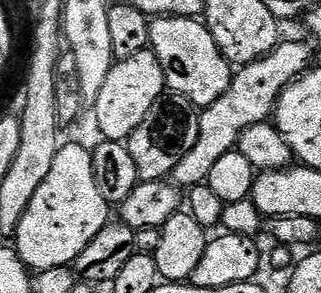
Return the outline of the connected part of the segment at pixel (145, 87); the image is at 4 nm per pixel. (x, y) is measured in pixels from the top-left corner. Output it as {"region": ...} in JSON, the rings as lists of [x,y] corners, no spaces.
{"region":[[[148,48],[140,51],[140,55],[115,61],[99,97],[92,104],[94,121],[102,132],[101,136],[108,141],[129,142],[132,131],[136,131],[136,127],[144,123],[144,115],[152,111],[152,103],[159,101],[166,92],[164,67],[160,67],[160,59],[156,59],[153,49]]]}

